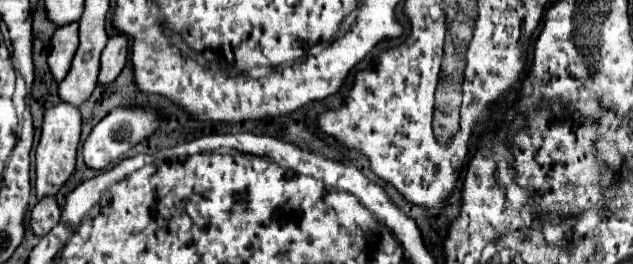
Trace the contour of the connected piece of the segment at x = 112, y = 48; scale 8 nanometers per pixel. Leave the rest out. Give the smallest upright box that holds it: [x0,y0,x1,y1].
[98,36,128,86]

